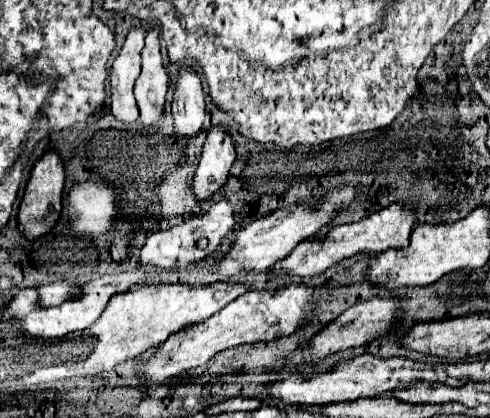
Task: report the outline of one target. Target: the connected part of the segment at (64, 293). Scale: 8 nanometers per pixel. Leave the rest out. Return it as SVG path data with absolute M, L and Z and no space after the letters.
M67 280L45 284L45 286L39 286L37 290L39 290L41 306L59 306L61 302L65 302L65 298L79 294L79 288Z

